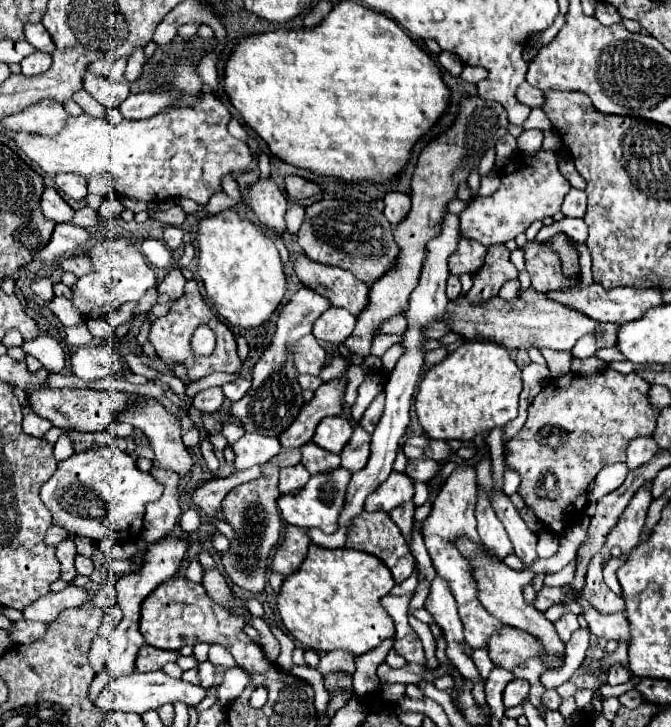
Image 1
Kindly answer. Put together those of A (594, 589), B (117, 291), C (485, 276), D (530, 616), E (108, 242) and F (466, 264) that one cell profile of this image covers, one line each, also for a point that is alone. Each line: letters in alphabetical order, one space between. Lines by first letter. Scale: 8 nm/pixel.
A
B E
C
D
F

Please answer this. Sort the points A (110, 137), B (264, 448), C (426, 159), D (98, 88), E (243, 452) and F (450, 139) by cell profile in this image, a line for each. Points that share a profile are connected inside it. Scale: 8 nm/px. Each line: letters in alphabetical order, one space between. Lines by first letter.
A
B E
C F
D

